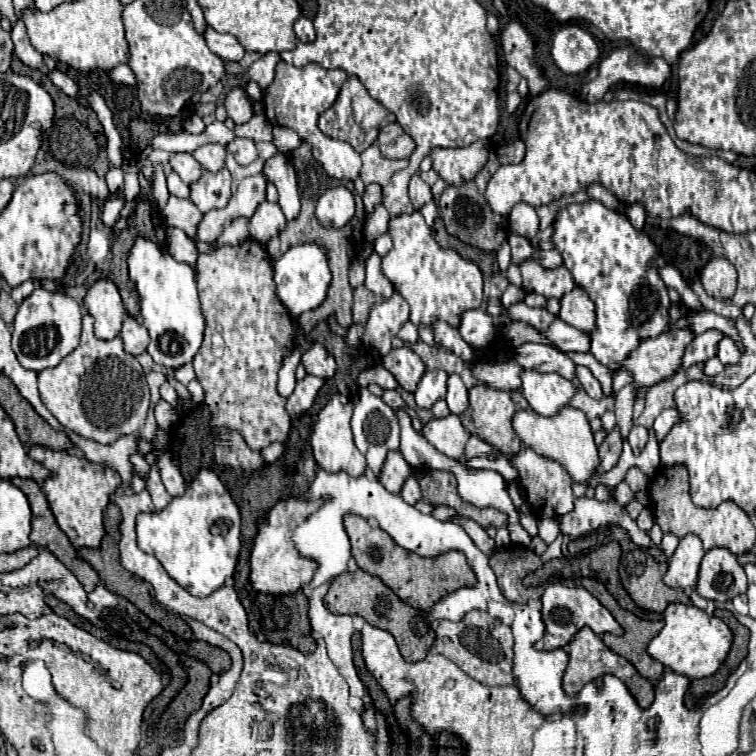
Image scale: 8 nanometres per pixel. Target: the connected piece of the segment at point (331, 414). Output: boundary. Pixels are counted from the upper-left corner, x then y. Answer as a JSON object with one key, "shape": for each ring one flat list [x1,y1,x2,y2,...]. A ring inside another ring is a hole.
{"shape":[[335,394,317,416,311,434,311,446,313,446,313,456,317,460,317,466,321,466,325,472,347,472,349,476,361,476,367,468,365,456,357,450,353,442,353,432,349,426,351,414,353,414,351,398,345,394]]}

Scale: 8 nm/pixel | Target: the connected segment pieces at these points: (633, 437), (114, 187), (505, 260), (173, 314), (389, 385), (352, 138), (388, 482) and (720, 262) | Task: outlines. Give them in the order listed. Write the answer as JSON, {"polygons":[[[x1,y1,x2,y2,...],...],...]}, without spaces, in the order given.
{"polygons":[[[633,426,627,438,629,438,629,444,631,444,633,452,639,454,647,444,647,428,645,426]],[[111,168,109,174,105,176,105,180,107,180,111,194,119,194,123,190,123,170,121,168]],[[505,240,503,244,501,244,501,248,497,250,497,262,499,262,499,268,501,270,505,270,511,264,511,246,509,246,509,242]],[[139,238,135,242,129,252,127,264,129,278,135,282,137,292,141,296,143,324,151,336,147,352,157,364,165,368,181,368,183,364,195,358,203,340,205,320,197,298,195,270,185,262,177,262,169,252,159,250,157,244,145,238]],[[382,366,377,368,368,368,357,378,357,384,360,388,367,387,371,383,376,383,384,390,395,390,397,382,393,380,393,375]],[[351,76,343,84,335,104,319,118,319,128,321,128,323,134,327,134,327,136,331,136,335,140,343,140,343,142,351,144,357,152,363,152,367,146,371,146,377,140,379,130,385,124,391,124,391,122,395,122,393,112,389,112,381,102,371,98,357,76]],[[389,452,387,460,383,464,383,470,379,474,379,482,393,494,401,492,403,482,411,476,411,466,405,462,401,452]],[[711,258,701,270,701,284,705,292,717,300,727,300,737,288,737,270,725,258]]]}

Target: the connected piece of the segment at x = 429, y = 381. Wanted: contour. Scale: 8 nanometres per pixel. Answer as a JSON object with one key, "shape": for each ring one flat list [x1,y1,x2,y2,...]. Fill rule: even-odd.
{"shape":[[445,370,425,372,425,376,421,378,421,382,419,382,417,390,415,390,417,406,431,408,437,400,445,398,445,394,447,394,447,378,449,378,449,374]]}

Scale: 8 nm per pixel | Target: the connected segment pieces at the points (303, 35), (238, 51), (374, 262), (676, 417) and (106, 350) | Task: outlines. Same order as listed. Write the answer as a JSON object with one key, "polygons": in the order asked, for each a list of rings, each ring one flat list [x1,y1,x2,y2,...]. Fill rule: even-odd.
{"polygons":[[[299,18,297,24,295,24,295,34,301,42,313,42,315,40,315,28,313,28,313,22,307,20,307,18]],[[205,28,203,32,205,36,205,42,209,46,211,52,215,52,217,56,221,56,223,60,229,60,229,62,239,62,245,54,243,46,237,42,235,36,231,34,219,34,215,32,213,28]],[[379,256,367,258,367,278,365,278,365,284,367,284,367,288,371,292,375,292,375,294,379,294,383,298,389,298,395,292,391,282,381,272,381,258]],[[675,408,663,410,663,412,657,416,655,424,653,424,653,428,655,428,655,432,657,432,657,438,663,440,663,436,673,428,673,424,679,424,679,422,681,422,681,414,679,414]],[[83,314,81,342,55,368,39,374,39,392,47,410,75,434,101,444,137,434,149,412,149,386,135,356,123,350,123,340,99,340,93,334,93,316]]]}

